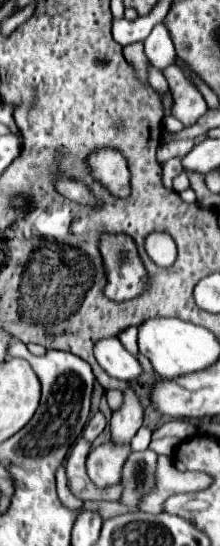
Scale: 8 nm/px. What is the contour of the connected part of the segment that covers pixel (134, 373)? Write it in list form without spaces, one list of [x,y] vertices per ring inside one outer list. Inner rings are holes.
[[[103,338],[99,342],[95,342],[95,358],[99,362],[99,366],[117,380],[135,380],[141,374],[141,366],[137,362],[135,356],[131,356],[123,344],[119,342],[119,338]]]

